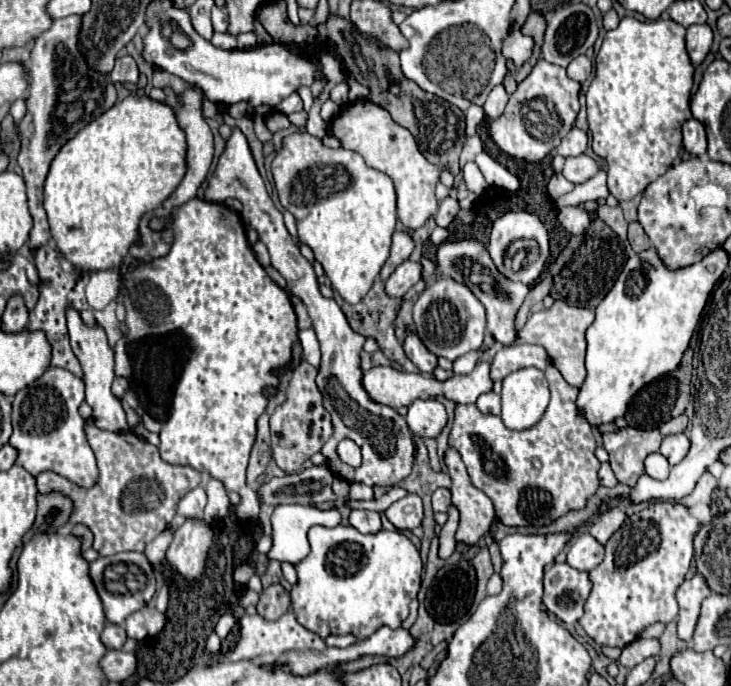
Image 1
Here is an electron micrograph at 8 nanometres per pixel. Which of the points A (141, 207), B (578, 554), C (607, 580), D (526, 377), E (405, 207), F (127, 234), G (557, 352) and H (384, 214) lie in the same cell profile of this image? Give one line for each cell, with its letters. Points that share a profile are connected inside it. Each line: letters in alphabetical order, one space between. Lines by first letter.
A F
B
C
D
E
G
H

